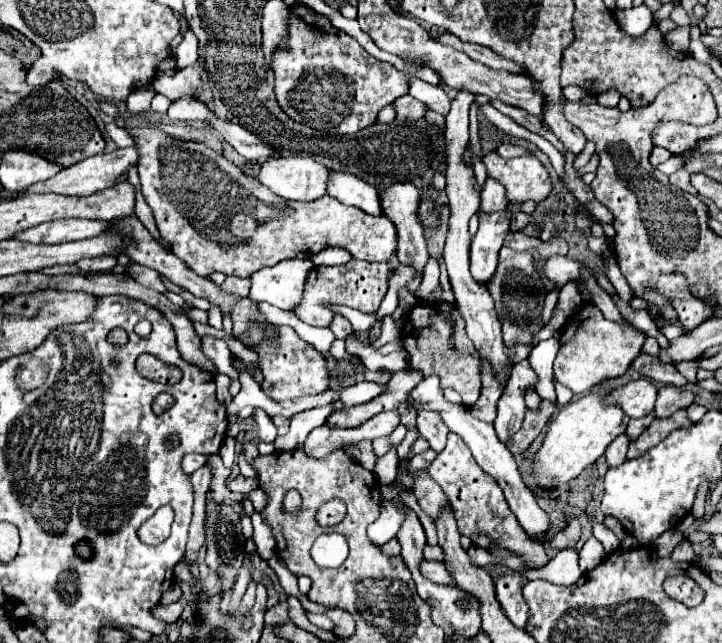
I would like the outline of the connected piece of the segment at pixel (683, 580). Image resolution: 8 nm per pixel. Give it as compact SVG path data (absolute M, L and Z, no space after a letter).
M677 575L677 577L667 577L663 583L663 589L669 597L685 603L687 607L695 607L701 603L705 597L701 587L689 577L689 575Z

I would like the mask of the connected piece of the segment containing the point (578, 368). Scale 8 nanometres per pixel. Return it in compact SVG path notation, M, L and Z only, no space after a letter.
M587 303L567 319L559 339L561 347L555 359L555 377L559 377L559 383L569 387L575 395L585 395L603 379L621 377L631 361L639 355L647 333L631 323L619 325L609 321L603 317L597 305Z

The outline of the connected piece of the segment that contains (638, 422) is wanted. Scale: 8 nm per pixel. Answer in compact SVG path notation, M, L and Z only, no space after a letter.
M654 411L641 419L630 419L625 431L630 441L636 440L641 435L641 433L643 433L643 431L652 423L654 419Z

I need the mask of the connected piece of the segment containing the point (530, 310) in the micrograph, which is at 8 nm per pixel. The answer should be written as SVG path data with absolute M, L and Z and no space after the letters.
M503 247L499 253L499 265L493 277L487 281L487 289L495 299L495 309L503 327L505 347L513 349L517 345L531 345L533 337L543 329L541 311L547 295L547 281L543 271L537 269L537 261L531 253L517 253Z

